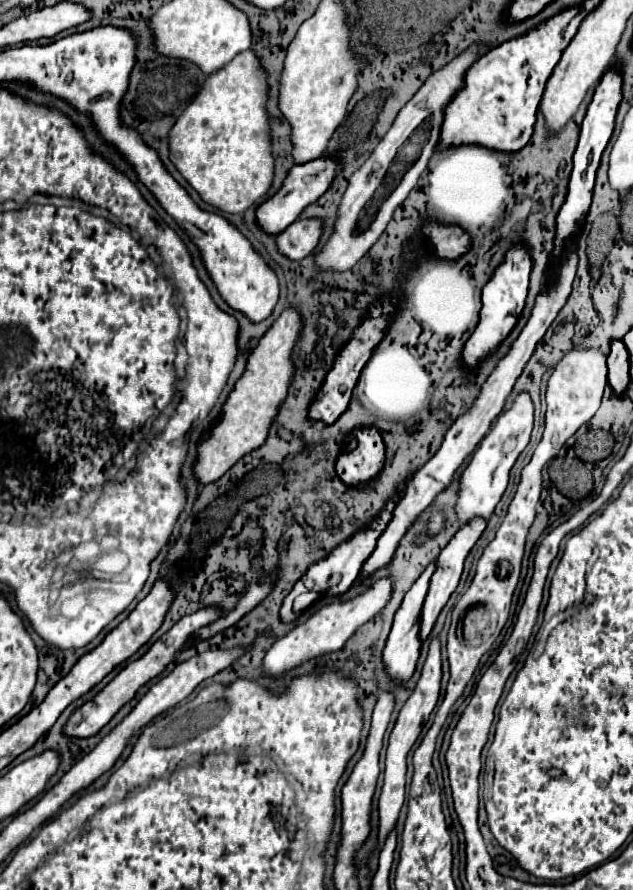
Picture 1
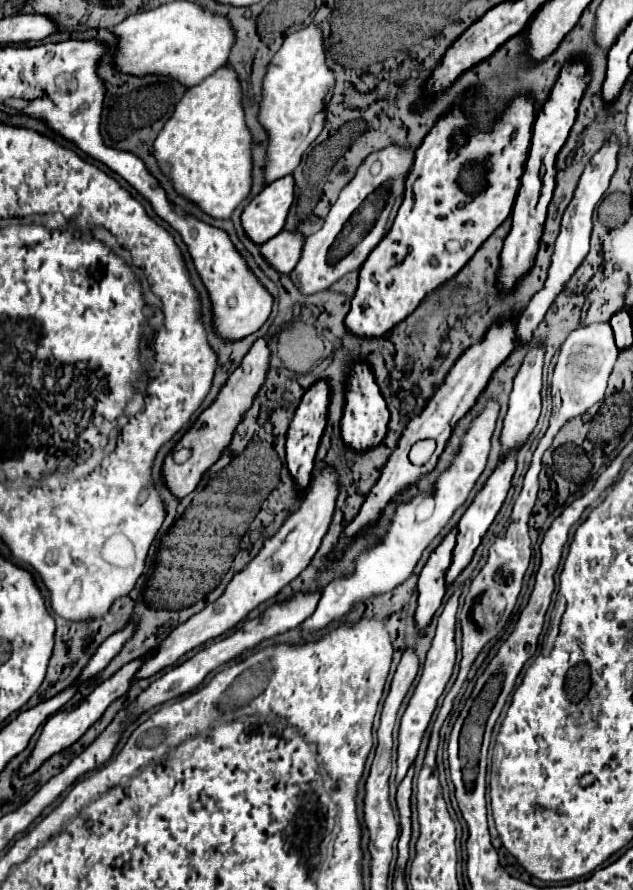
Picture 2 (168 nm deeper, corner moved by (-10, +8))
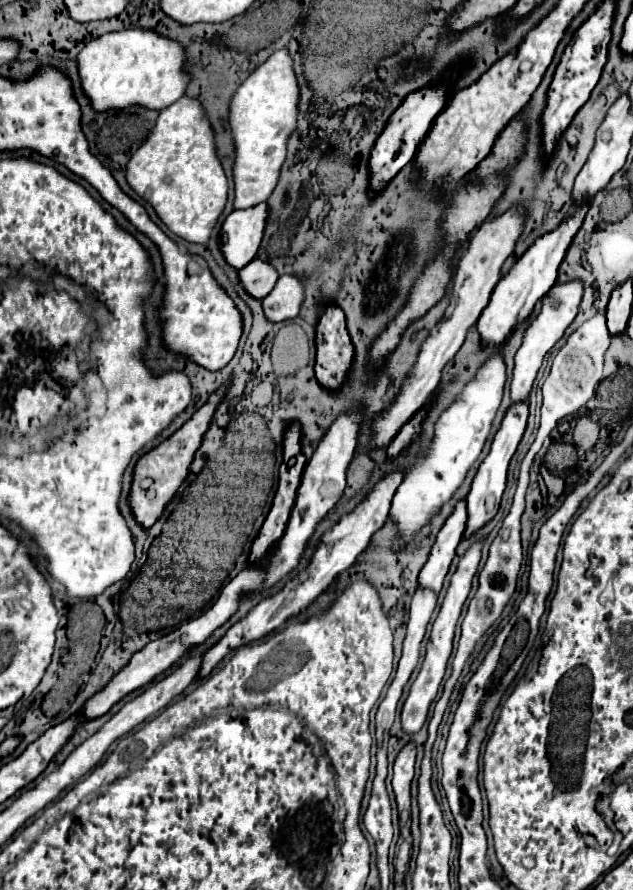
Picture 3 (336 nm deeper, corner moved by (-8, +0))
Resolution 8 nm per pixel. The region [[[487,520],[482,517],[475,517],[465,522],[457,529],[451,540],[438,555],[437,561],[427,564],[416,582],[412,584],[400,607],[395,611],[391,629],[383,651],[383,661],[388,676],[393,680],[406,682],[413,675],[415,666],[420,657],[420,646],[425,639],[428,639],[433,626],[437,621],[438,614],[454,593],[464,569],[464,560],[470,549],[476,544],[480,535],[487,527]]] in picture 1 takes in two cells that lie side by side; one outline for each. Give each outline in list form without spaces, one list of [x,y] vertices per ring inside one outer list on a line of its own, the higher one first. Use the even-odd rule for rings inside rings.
[[[475,517],[472,520],[465,522],[465,524],[459,526],[457,532],[455,532],[454,536],[452,536],[451,540],[448,541],[448,544],[446,544],[442,552],[438,555],[436,570],[430,579],[429,589],[421,612],[420,636],[423,641],[428,639],[428,636],[437,621],[436,618],[438,618],[438,614],[441,613],[441,610],[443,610],[442,608],[444,608],[452,593],[457,590],[456,587],[460,582],[464,569],[464,560],[466,560],[470,549],[472,549],[472,546],[476,544],[480,535],[483,534],[482,532],[484,532],[487,527],[486,524],[487,520],[482,517]]]
[[[436,561],[427,564],[419,578],[416,579],[416,582],[414,582],[412,587],[406,592],[400,607],[395,611],[395,616],[393,616],[393,621],[391,623],[392,630],[390,630],[383,651],[383,661],[386,673],[393,680],[400,682],[408,681],[408,679],[412,677],[418,657],[420,657],[420,646],[422,646],[423,643],[420,636],[421,612],[429,589],[430,579],[435,570]]]

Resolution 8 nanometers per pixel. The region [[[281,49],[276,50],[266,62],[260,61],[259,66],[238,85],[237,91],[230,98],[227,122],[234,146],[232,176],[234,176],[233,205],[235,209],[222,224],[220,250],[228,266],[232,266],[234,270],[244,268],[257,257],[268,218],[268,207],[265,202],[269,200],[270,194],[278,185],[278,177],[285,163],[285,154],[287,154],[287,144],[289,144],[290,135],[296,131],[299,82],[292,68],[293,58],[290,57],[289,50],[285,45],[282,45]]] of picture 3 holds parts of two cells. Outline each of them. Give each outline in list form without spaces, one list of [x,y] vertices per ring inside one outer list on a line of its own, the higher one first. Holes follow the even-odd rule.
[[[285,45],[282,50],[276,50],[266,62],[260,61],[259,66],[250,73],[250,76],[238,85],[238,89],[230,98],[229,112],[227,117],[228,127],[234,146],[234,162],[232,176],[234,176],[234,208],[243,210],[253,208],[260,203],[269,200],[276,185],[282,166],[285,163],[287,144],[290,135],[296,131],[297,107],[299,107],[299,82],[294,74],[293,58]]]
[[[266,203],[236,210],[225,218],[221,227],[222,256],[234,270],[244,268],[257,257],[268,218]]]

